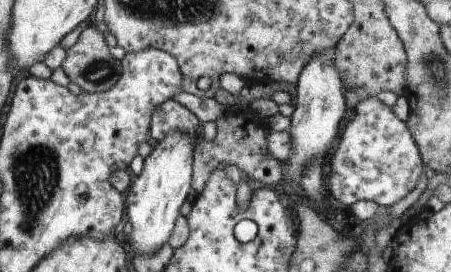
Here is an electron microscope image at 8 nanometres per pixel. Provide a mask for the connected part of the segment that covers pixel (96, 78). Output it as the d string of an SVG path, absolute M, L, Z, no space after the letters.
M94 24L89 25L79 40L69 49L62 64L62 70L71 82L77 84L83 91L98 93L111 90L122 77L123 62L113 58L111 48L105 40L102 32L99 32Z

